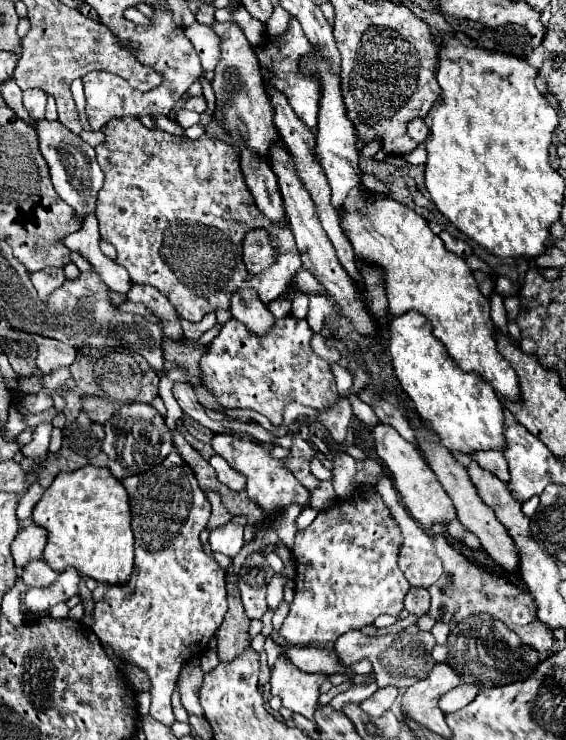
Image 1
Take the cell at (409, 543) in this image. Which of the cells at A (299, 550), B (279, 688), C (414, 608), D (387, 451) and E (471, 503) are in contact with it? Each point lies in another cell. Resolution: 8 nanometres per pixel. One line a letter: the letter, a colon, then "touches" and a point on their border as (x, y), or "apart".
A: touches (400, 534)
B: apart
C: touches (419, 586)
D: touches (403, 504)
E: apart

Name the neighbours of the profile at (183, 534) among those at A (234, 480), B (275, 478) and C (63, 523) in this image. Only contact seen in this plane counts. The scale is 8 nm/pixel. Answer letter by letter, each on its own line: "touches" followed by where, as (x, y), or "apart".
A: apart
B: apart
C: touches (132, 534)

